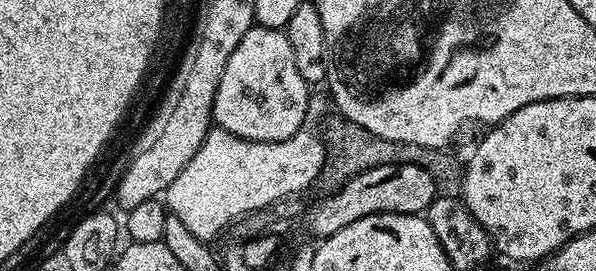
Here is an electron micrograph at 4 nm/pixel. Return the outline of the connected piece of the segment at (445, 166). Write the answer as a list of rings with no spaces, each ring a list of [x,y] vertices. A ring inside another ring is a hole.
[[[343,117],[328,119],[324,123],[322,138],[324,141],[324,167],[312,183],[311,190],[317,191],[317,196],[333,195],[354,177],[363,171],[369,171],[382,165],[398,165],[409,163],[418,165],[430,173],[430,177],[441,188],[459,188],[460,180],[464,177],[464,163],[452,152],[452,149],[442,147],[427,147],[426,145],[410,145],[410,141],[386,141],[366,129],[362,125],[354,125],[354,121]]]

